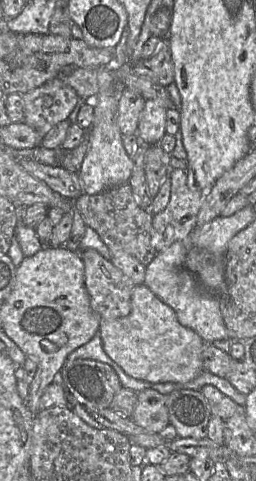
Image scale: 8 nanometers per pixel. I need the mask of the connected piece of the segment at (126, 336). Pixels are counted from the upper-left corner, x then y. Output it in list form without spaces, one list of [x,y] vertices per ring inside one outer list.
[[[145,284],[136,285],[131,295],[131,311],[122,318],[101,319],[99,333],[107,355],[126,374],[151,383],[186,383],[203,371],[205,341],[181,325],[175,311]]]

